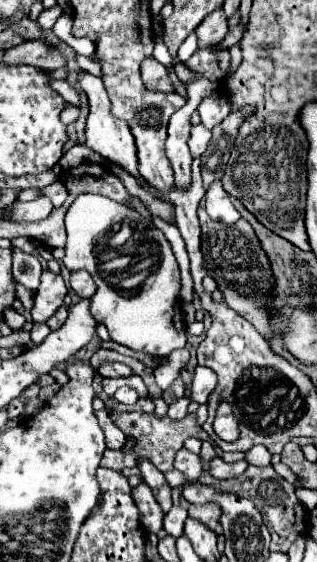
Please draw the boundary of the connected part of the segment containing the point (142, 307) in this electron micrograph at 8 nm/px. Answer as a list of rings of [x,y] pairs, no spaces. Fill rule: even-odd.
[[[80,195],[66,213],[66,257],[64,265],[68,269],[86,269],[96,281],[96,293],[90,299],[90,313],[94,319],[104,325],[112,341],[132,349],[152,355],[168,355],[174,349],[186,345],[186,323],[182,319],[182,307],[178,301],[180,291],[180,271],[178,261],[172,253],[172,247],[164,233],[156,229],[148,219],[140,219],[130,207],[116,203],[104,195]],[[142,271],[142,283],[126,283],[128,277]]]

